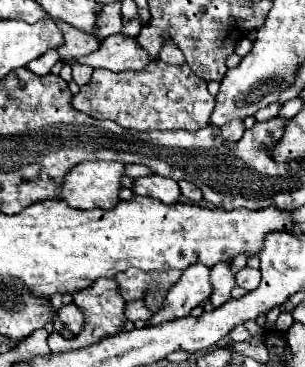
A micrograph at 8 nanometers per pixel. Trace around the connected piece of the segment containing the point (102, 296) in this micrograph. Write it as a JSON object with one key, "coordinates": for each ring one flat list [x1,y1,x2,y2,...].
{"coordinates":[[100,279,100,281,96,281,96,285,90,285,88,289,80,289,80,293,74,293,74,303,84,313,86,325,74,337,74,341,56,341,54,335,50,335,48,337,48,345,50,345,52,351,72,351,72,349,80,349,84,345,94,345,102,337,108,337,112,333,118,333,120,327,126,323,126,317,124,317,124,305,126,303,120,297,118,287,116,287,116,283,112,279]]}

